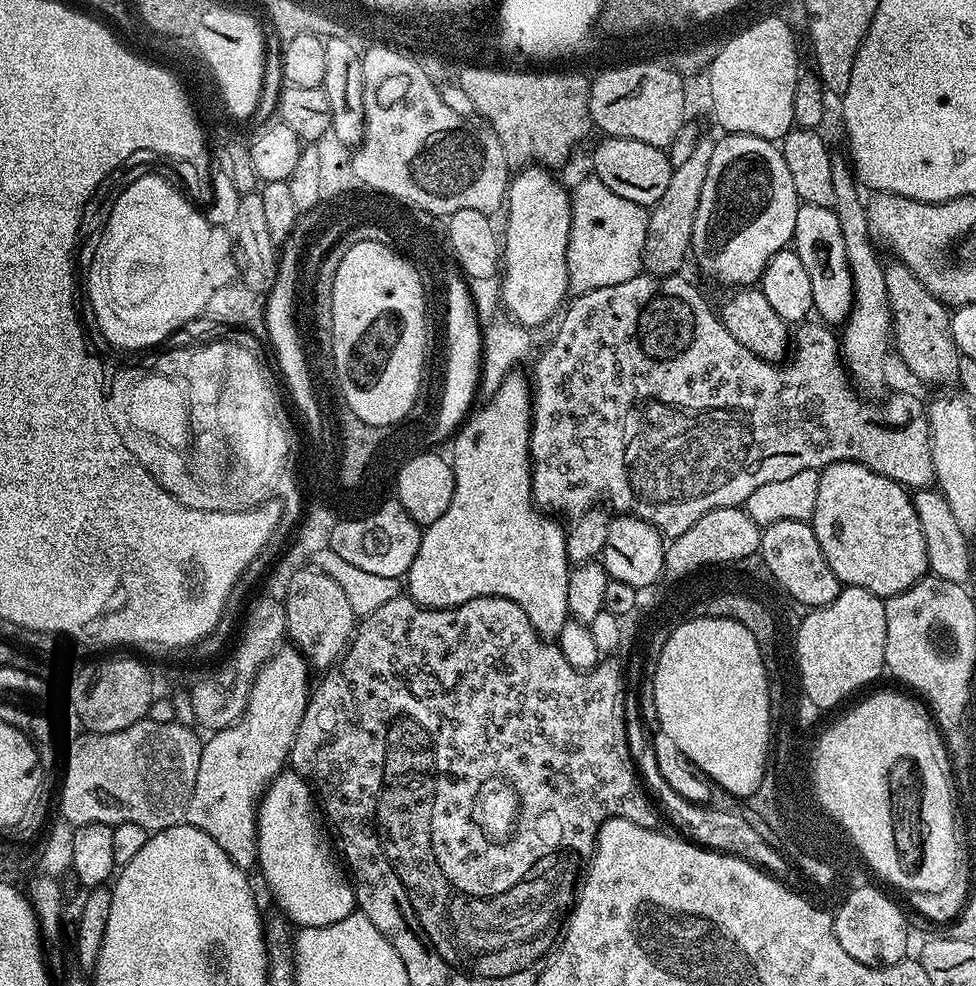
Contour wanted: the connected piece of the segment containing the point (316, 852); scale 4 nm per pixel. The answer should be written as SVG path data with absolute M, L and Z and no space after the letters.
M285 770L273 778L272 783L264 791L264 795L260 797L260 807L256 809L256 841L258 842L256 863L258 872L264 875L265 886L272 891L277 906L285 912L281 913L293 925L300 928L330 926L334 922L342 922L342 918L357 911L355 887L349 873L342 867L334 851L333 841L330 836L330 841L328 841L327 835L329 836L329 833L326 831L317 797L308 781L291 770Z

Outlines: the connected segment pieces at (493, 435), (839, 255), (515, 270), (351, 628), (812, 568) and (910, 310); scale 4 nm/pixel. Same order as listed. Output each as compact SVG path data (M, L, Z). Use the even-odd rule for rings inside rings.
M520 370L511 371L497 392L487 397L483 402L485 403L484 408L478 409L479 407L477 407L463 421L462 427L455 433L454 439L451 441L451 443L453 442L450 445L450 451L452 453L452 473L454 474L454 498L450 498L450 506L446 510L446 514L442 514L442 518L438 518L438 522L427 525L423 529L418 554L414 558L406 577L406 592L422 608L456 608L459 604L465 604L479 596L501 596L518 606L522 606L526 618L536 627L541 637L556 638L565 622L570 618L568 603L566 602L566 586L568 585L570 565L566 554L565 525L559 519L537 510L532 499L532 457L528 455L528 439L532 433L532 390L529 377L525 373L523 376Z
M801 203L798 218L794 218L792 244L798 258L802 258L802 266L806 266L810 274L815 315L829 326L843 325L852 309L852 275L846 258L846 242L842 239L842 226L838 226L835 212L826 206Z
M529 166L511 177L506 197L508 225L502 228L502 277L500 296L509 317L529 330L535 330L552 315L565 307L564 295L569 295L568 286L568 239L572 229L572 197L569 189L563 188L552 177L553 173L543 166Z
M300 566L291 574L293 576L287 577L288 585L282 601L288 623L287 639L300 649L301 654L313 669L331 669L348 651L348 645L352 643L358 627L358 618L350 606L350 598L346 598L346 590L342 590L342 586L338 582L334 582L334 578L330 574L321 572L315 566Z
M783 520L767 525L760 533L758 560L784 587L786 594L805 609L821 608L838 598L842 587L840 579L830 570L830 562L826 562L809 521Z
M892 262L885 267L884 281L886 282L886 294L892 311L892 336L894 339L894 352L900 355L900 360L921 380L924 384L936 384L934 386L952 386L957 383L958 364L960 352L952 337L952 317L947 304L944 304L910 270L910 266L899 262Z

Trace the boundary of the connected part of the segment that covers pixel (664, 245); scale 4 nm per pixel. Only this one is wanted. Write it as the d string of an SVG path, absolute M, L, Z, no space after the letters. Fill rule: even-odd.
M697 139L694 154L687 162L673 168L670 186L648 214L648 241L644 251L644 268L654 276L675 276L681 271L684 259L689 259L694 234L694 218L698 214L698 201L702 199L702 186L706 183L706 170L710 170L713 141Z

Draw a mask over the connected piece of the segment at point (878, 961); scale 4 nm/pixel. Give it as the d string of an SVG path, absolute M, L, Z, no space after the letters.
M870 889L858 892L848 901L844 911L834 913L832 922L838 942L842 942L842 950L846 950L850 958L858 958L858 962L869 964L872 968L897 964L909 955L908 924L904 921L903 907L899 903L888 904L885 896L885 893L882 897L878 896Z

